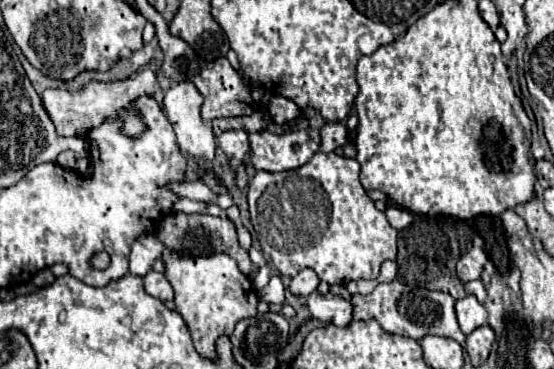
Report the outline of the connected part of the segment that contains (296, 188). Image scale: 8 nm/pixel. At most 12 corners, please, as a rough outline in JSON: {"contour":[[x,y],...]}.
{"contour":[[357,159],[257,171],[249,213],[281,275],[375,279],[397,231]]}

